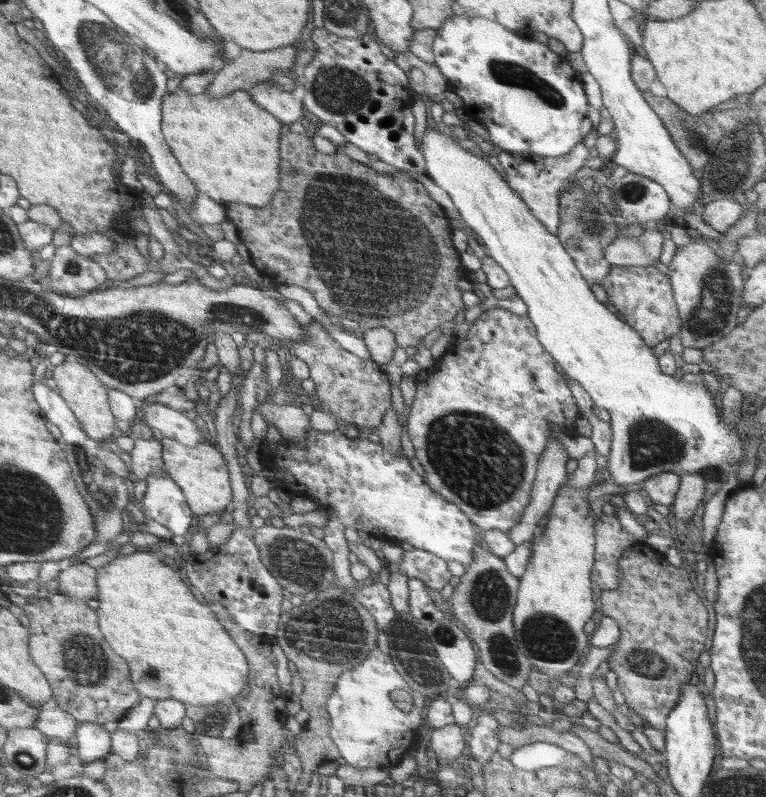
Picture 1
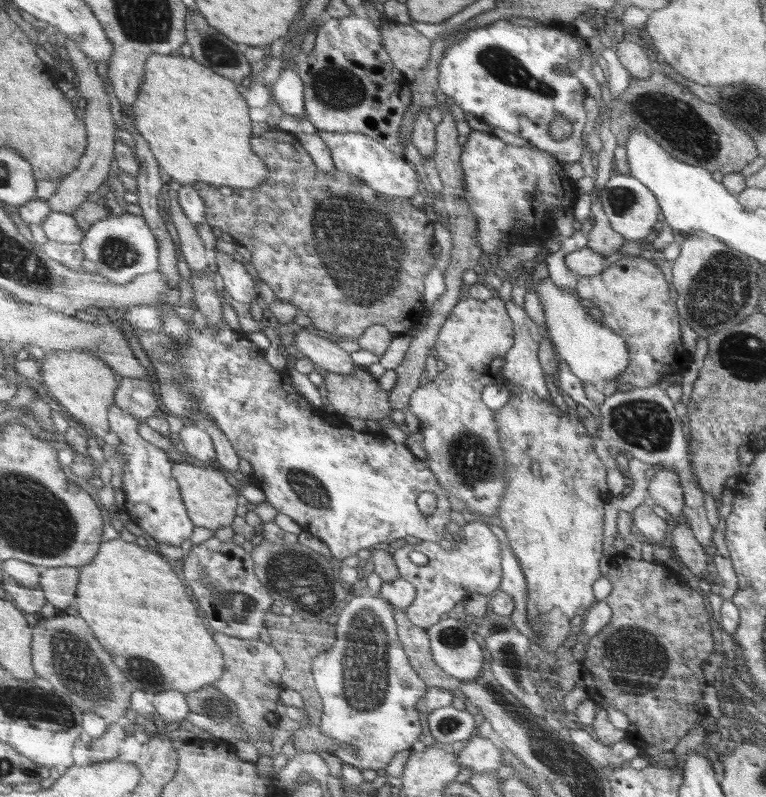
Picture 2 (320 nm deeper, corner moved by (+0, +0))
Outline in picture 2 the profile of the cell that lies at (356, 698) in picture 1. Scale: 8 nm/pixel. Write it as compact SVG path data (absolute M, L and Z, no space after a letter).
M369 592L358 596L354 594L349 602L341 604L335 629L338 640L328 652L321 654L313 662L314 680L324 702L324 712L319 724L321 733L336 741L353 744L354 751L350 751L348 747L338 747L333 752L344 763L352 764L360 771L385 769L396 752L408 750L422 734L420 712L416 706L428 688L412 668L398 640L393 605L387 599Z

